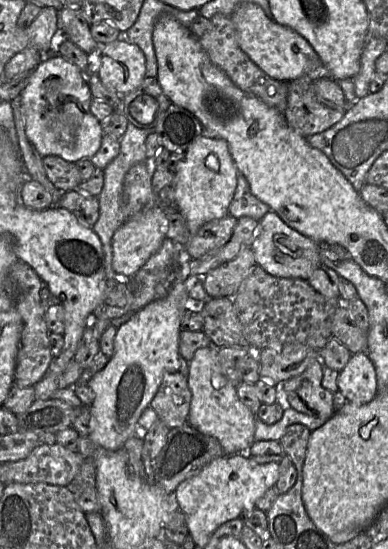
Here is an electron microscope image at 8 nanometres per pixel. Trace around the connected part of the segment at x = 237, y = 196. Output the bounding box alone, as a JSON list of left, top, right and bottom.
[229,171,269,222]

